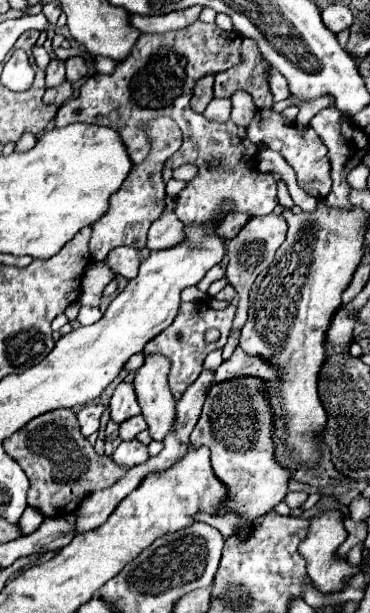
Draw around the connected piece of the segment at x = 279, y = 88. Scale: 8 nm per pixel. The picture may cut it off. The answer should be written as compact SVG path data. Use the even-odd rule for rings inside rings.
M270 70L270 88L272 88L272 94L274 94L274 102L280 102L286 98L286 80L280 72L276 70Z

